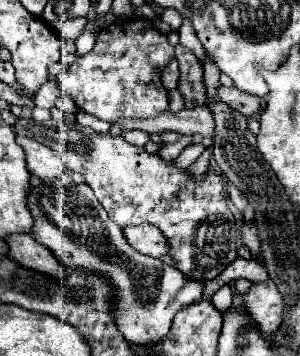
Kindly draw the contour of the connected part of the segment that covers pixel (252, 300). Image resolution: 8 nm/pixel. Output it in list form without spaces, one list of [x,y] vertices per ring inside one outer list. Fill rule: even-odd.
[[[271,280],[253,284],[251,290],[243,296],[243,306],[247,308],[251,318],[257,320],[265,336],[273,336],[283,324],[283,296],[279,294]]]

